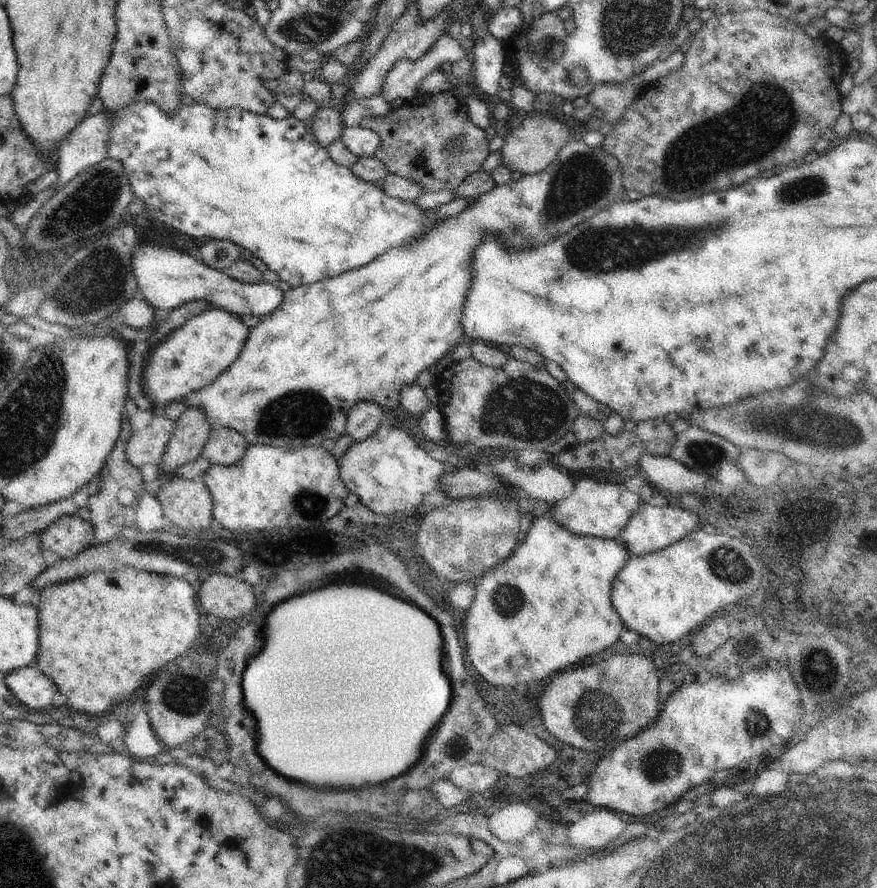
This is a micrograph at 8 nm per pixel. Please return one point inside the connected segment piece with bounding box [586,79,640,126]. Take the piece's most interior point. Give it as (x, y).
(614, 98)

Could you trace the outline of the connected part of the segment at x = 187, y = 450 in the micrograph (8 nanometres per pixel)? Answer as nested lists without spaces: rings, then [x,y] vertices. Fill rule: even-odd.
[[[190,407],[176,421],[160,466],[160,478],[175,476],[175,470],[197,459],[211,433],[211,422],[200,407]]]

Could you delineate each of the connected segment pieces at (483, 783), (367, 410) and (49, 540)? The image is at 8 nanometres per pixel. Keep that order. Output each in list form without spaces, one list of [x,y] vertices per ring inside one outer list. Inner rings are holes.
[[[478,762],[455,768],[448,775],[448,780],[458,788],[474,793],[491,788],[500,776],[499,770]]]
[[[363,400],[354,403],[347,416],[346,432],[354,441],[362,442],[374,431],[380,431],[382,409],[383,406],[374,401]]]
[[[78,514],[63,516],[41,533],[41,549],[56,552],[62,559],[76,558],[86,548],[92,547],[95,528]]]

